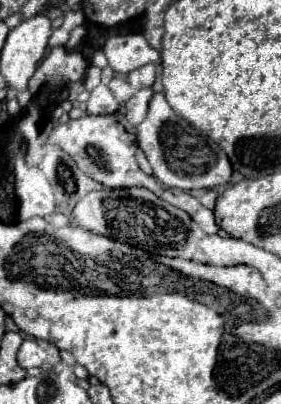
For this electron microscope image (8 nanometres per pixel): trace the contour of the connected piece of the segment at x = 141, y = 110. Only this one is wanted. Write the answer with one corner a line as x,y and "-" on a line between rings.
147,87
147,89
139,89
127,103
125,103
125,109
127,109
127,121
131,125
139,125
143,121
143,117
147,115
147,107
149,107
149,99
153,95
153,89

